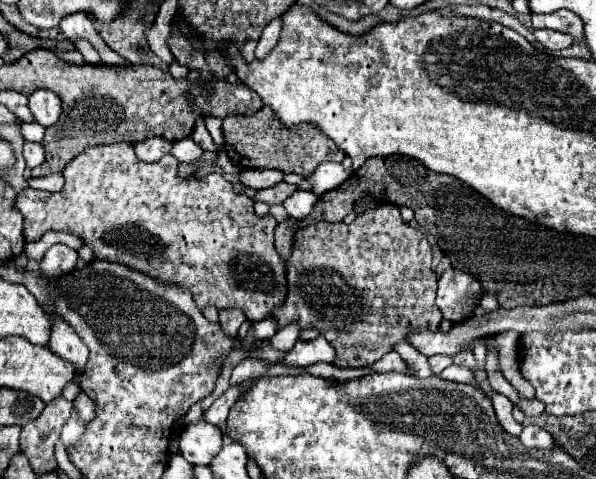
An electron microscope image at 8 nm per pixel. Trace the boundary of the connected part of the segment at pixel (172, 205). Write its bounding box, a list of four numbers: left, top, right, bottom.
[16,143,286,321]

